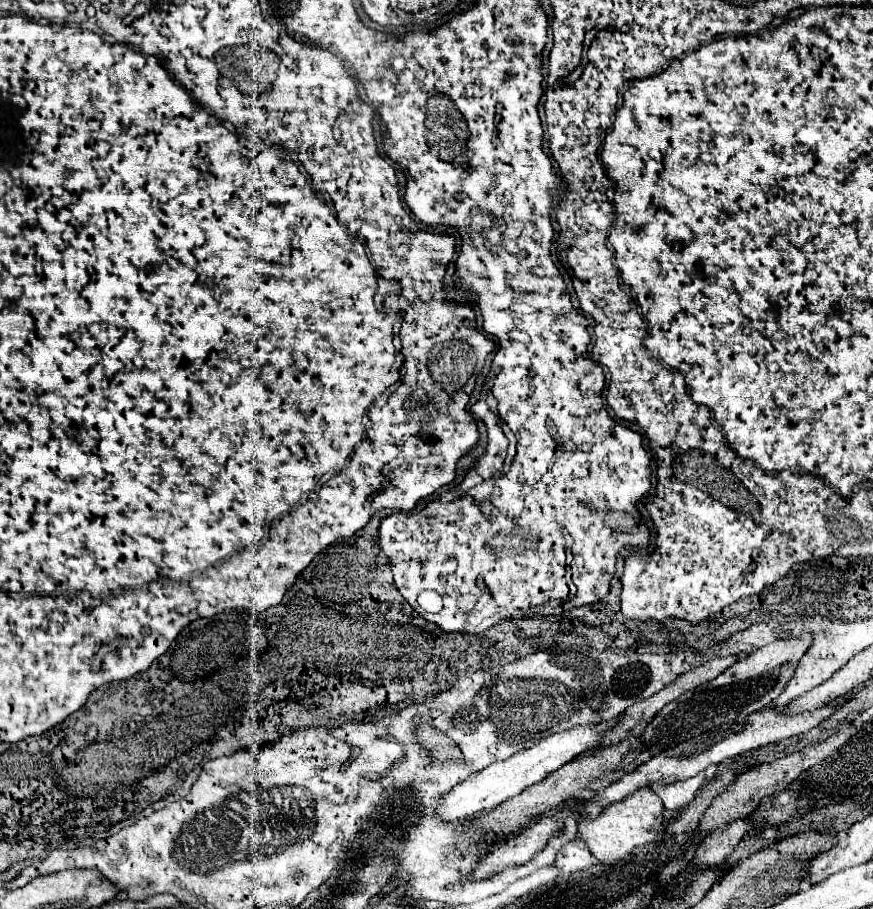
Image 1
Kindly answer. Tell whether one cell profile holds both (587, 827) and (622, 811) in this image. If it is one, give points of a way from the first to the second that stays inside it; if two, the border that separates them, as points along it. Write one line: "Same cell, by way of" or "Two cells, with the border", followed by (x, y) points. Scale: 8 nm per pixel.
Same cell, by way of (606, 820)

